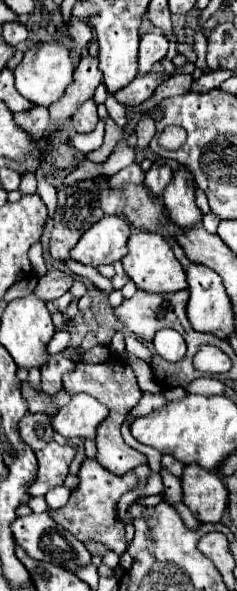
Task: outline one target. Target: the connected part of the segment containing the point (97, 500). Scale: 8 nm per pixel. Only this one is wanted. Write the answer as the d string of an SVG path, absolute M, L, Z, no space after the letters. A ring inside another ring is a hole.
M85 458L85 462L81 464L81 470L79 470L77 490L73 490L69 502L63 508L55 510L51 516L57 524L65 526L65 530L69 530L69 534L73 534L75 538L91 536L93 542L99 542L105 548L109 548L121 556L127 550L127 542L123 538L125 526L119 518L117 502L125 492L133 490L137 484L139 484L139 478L135 472L127 472L123 476L117 476L117 474L105 470L95 458Z

